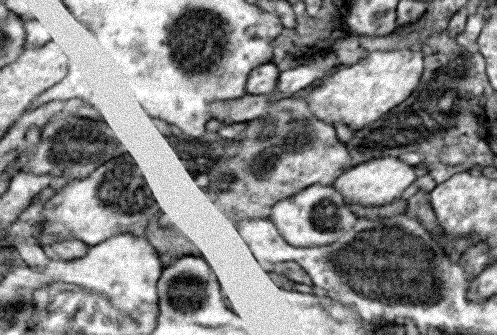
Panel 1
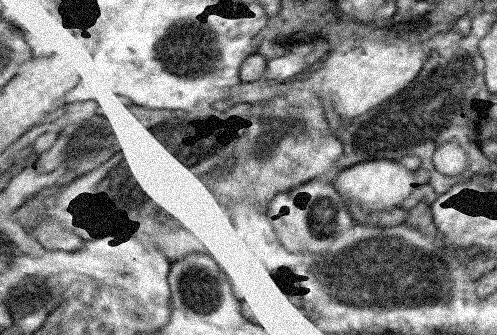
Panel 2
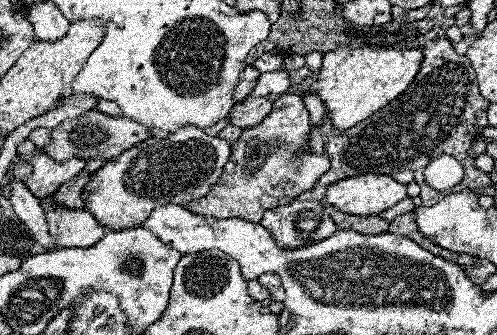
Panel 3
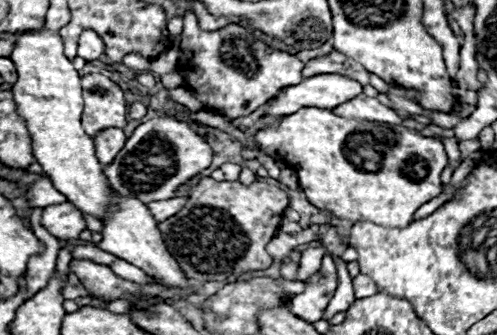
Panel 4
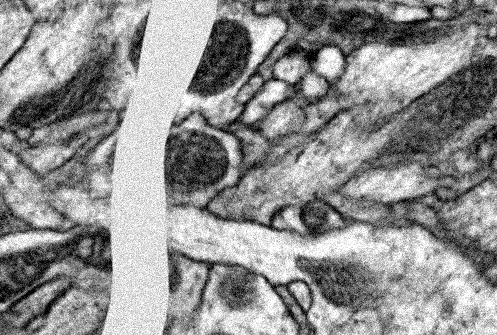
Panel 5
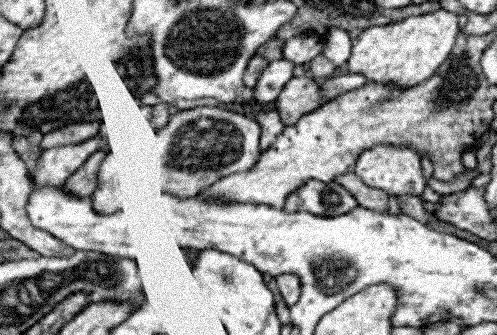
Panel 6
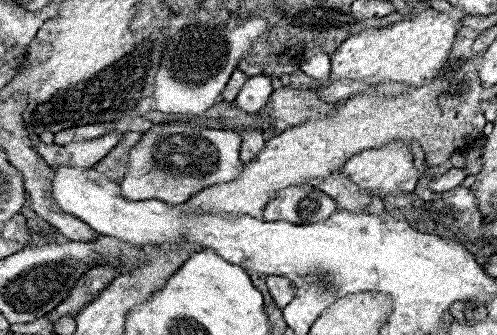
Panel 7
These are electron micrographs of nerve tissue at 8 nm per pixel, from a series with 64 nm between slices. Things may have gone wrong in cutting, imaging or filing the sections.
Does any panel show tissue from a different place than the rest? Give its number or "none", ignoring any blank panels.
4

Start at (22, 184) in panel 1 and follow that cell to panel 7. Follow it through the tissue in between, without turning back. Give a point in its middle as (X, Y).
(84, 154)

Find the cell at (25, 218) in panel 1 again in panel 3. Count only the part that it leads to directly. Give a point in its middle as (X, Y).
(69, 197)

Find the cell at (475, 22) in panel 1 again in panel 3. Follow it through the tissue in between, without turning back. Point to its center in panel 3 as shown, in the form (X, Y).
(483, 0)

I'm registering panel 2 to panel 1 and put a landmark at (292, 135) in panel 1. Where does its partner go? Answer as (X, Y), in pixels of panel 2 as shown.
(289, 121)

